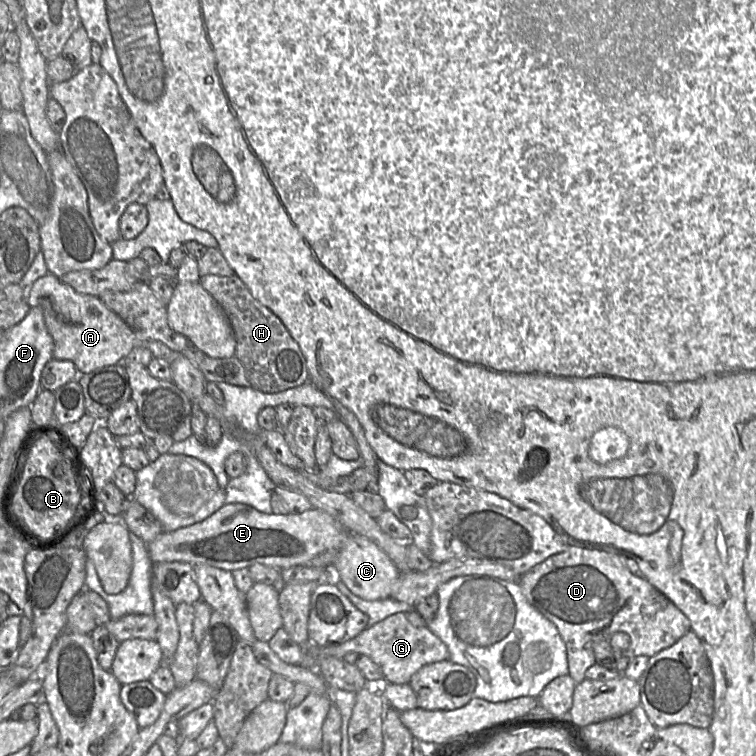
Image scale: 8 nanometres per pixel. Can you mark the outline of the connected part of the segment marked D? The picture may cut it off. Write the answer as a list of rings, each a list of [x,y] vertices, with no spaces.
[[[570,546],[523,574],[519,584],[528,603],[557,627],[566,646],[569,675],[576,683],[582,682],[586,670],[596,663],[593,641],[608,641],[612,633],[623,632],[629,636],[629,645],[625,651],[615,652],[616,658],[652,657],[672,646],[690,630],[688,618],[645,578],[633,575],[617,552]]]

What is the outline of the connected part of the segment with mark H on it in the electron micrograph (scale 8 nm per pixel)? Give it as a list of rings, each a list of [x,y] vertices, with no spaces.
[[[236,275],[201,276],[199,283],[223,308],[236,338],[235,356],[243,364],[254,389],[279,393],[303,385],[310,380],[306,359],[281,319],[256,300],[245,283]]]

